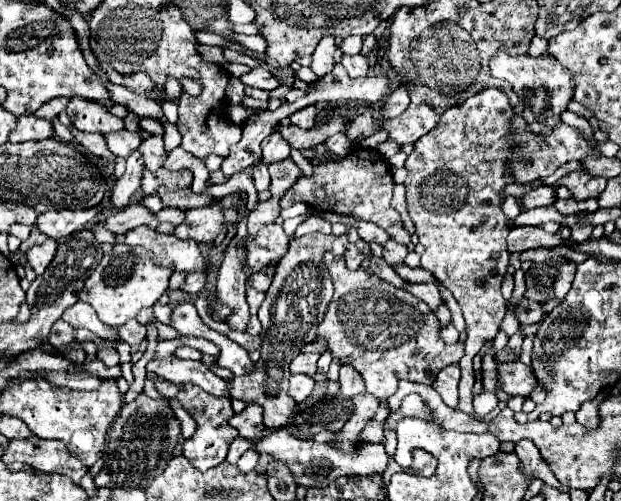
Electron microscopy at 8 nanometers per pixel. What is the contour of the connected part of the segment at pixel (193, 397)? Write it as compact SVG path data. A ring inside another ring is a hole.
M185 384L179 390L177 400L183 404L183 408L195 418L197 422L197 432L185 440L183 444L183 456L197 468L197 470L209 470L213 466L219 466L221 462L225 462L225 454L227 448L231 444L231 440L237 436L235 428L229 426L229 418L235 414L231 408L231 400L229 398L219 398L219 396L211 396L207 392L203 392L201 388L195 388L193 384Z

